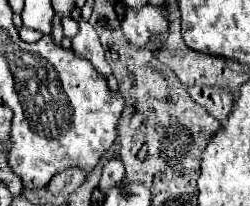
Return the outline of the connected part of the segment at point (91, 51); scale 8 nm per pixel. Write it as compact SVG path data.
M82 18L78 20L78 34L72 38L72 48L74 48L74 52L80 52L82 56L86 56L100 74L104 74L104 76L112 74L112 70L104 58L104 48L100 44L100 38L88 20L82 20Z

